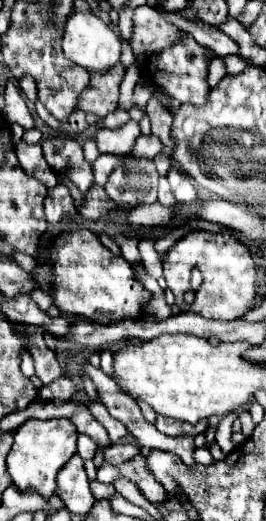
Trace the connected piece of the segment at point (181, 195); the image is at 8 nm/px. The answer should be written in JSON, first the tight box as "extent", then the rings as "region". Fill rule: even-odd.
{"extent":[168,170,196,202],"region":[[[170,170],[168,172],[168,180],[170,180],[170,186],[172,186],[172,192],[176,196],[178,202],[196,202],[196,188],[194,188],[194,182],[192,178],[188,178],[188,174],[184,172],[178,172],[178,170]]]}

